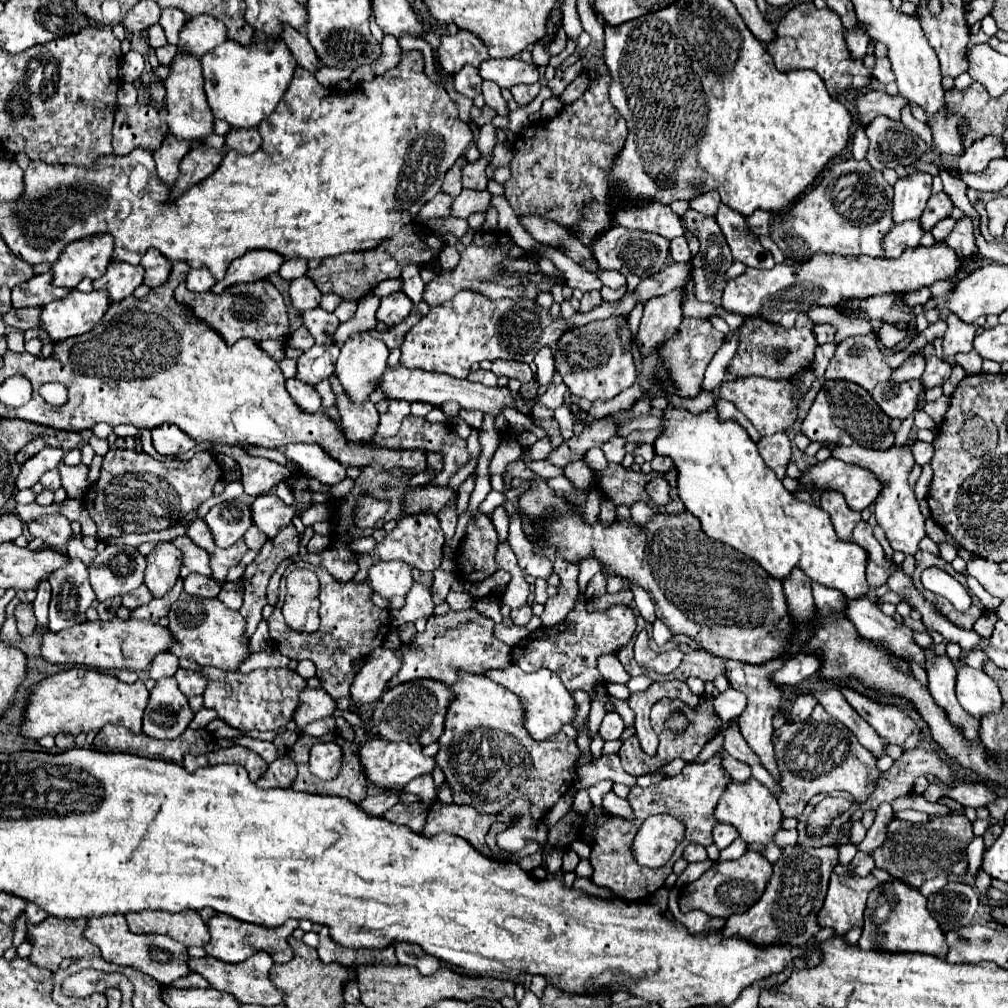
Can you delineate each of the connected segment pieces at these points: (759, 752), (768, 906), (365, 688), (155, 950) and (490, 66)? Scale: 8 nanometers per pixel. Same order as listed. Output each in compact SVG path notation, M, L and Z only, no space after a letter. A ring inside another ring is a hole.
M787 657L771 659L769 663L763 663L763 665L747 665L747 663L737 663L737 661L725 661L725 677L729 679L731 687L739 689L747 697L747 709L739 717L741 735L745 737L749 747L753 747L753 753L759 757L759 763L773 775L773 779L777 783L779 783L779 769L775 763L775 753L773 753L773 743L771 743L771 733L773 733L771 719L777 713L777 707L781 703L781 689L769 679L769 675L773 671L777 671L777 667L781 667L781 663L785 663L785 661L787 661Z
M783 847L781 857L773 863L773 875L767 881L761 899L745 913L731 915L723 927L723 935L741 935L757 945L769 943L791 943L805 945L819 931L817 913L823 905L829 875L837 865L837 847Z
M379 647L377 651L373 651L373 655L367 657L367 663L355 675L349 687L353 705L363 707L377 701L385 691L385 683L389 683L389 679L397 673L397 667L401 667L397 651L391 653L391 649L387 647Z
M123 915L89 917L87 929L85 929L85 939L99 947L101 957L105 961L115 963L115 965L133 967L133 969L149 975L151 979L159 981L161 985L171 985L175 979L191 973L187 967L187 961L189 961L187 947L183 947L181 943L177 943L165 935L135 935L129 931Z
M519 57L489 59L481 63L479 73L483 79L497 83L501 89L511 89L513 85L519 85L519 83L527 83L527 85L537 83L539 79L539 71L529 63L521 61Z

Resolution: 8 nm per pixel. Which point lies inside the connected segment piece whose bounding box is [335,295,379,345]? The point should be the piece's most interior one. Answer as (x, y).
(364, 319)

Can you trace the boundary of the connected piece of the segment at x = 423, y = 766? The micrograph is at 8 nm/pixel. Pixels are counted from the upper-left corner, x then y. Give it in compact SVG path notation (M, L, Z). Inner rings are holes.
M377 737L367 739L359 747L357 757L359 757L359 763L361 763L365 777L381 789L403 789L411 779L425 775L425 773L431 773L435 767L435 759L425 757L421 753L419 743L413 743L413 745L411 743L385 743L385 739L377 739Z

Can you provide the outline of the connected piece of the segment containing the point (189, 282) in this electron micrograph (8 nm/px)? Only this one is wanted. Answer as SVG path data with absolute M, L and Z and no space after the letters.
M201 267L201 269L191 269L187 273L187 279L185 279L185 285L189 291L209 291L213 285L215 285L215 277L209 273L207 267Z

